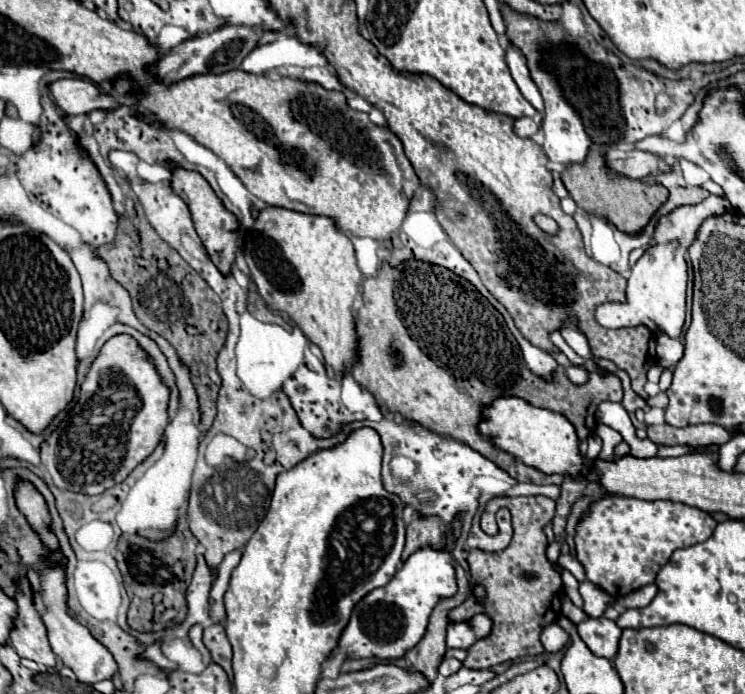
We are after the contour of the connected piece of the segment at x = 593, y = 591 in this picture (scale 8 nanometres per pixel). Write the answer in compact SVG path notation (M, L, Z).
M588 580L580 584L578 592L580 592L582 598L584 598L584 612L586 612L588 616L592 616L592 618L602 616L604 610L608 608L610 600L612 600L612 596L604 594L604 590L600 590L600 586L596 586L596 584L588 582Z

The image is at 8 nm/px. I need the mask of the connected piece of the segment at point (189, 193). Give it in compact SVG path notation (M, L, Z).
M174 166L172 168L172 178L170 178L170 186L172 190L186 202L186 206L190 208L190 214L192 214L192 220L194 220L194 226L196 226L196 232L198 236L202 238L212 262L218 266L218 270L222 274L228 274L230 268L232 268L232 262L236 258L236 240L238 240L238 220L234 214L230 214L220 198L214 194L214 190L210 188L210 184L206 182L206 178L200 174L200 172L194 172L194 170L186 170L182 166Z

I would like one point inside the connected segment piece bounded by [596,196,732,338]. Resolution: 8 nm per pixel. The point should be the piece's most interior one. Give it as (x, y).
(656, 291)

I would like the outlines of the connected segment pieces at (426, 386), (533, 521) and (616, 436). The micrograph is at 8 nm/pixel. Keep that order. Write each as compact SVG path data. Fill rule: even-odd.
M406 260L398 268L382 262L376 276L366 278L362 282L362 308L356 312L356 334L358 334L358 350L356 362L352 366L352 374L360 386L366 386L374 396L378 406L386 406L390 412L400 412L404 418L412 418L430 430L440 434L448 434L452 438L460 438L500 468L508 470L518 482L534 482L534 484L560 484L564 476L560 474L540 474L524 466L520 460L504 454L488 442L476 430L476 422L480 420L480 406L490 402L500 394L516 394L534 406L548 408L554 412L564 414L578 432L580 440L586 440L596 428L596 408L604 400L622 402L622 384L620 378L610 372L592 372L588 370L588 382L576 386L566 376L566 368L558 366L552 372L550 380L536 376L532 370L526 368L522 350L508 330L502 314L470 284L466 278L454 274L448 268L420 262L420 260Z
M528 496L528 498L498 498L514 518L514 536L508 548L496 554L486 554L482 550L470 550L466 560L470 564L472 586L482 584L486 588L486 600L474 602L470 596L458 608L450 612L452 622L468 620L478 612L486 612L494 620L492 634L486 640L474 644L474 656L464 660L464 666L470 670L484 670L492 668L500 662L516 660L524 656L538 656L544 652L540 644L540 632L544 626L552 624L558 618L560 602L562 602L562 578L550 566L546 558L546 534L544 524L554 518L554 502L544 496ZM526 574L536 574L536 578L526 578Z
M600 424L598 430L596 430L596 434L598 434L598 436L602 438L602 442L604 442L604 446L602 446L602 458L612 458L612 454L614 454L614 446L622 442L620 432L612 430L610 426Z

